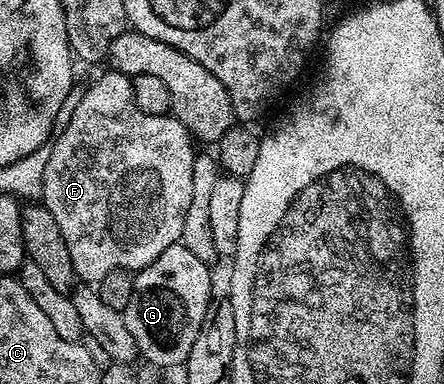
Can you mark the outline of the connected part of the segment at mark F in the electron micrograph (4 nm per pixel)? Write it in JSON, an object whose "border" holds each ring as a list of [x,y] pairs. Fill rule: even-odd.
{"border":[[[106,71],[83,94],[79,97],[79,102],[75,105],[75,110],[71,113],[71,118],[67,122],[62,122],[57,136],[49,145],[49,163],[45,163],[45,175],[43,176],[43,196],[41,204],[47,208],[49,215],[57,219],[57,227],[61,227],[61,235],[65,239],[65,247],[69,247],[69,259],[73,259],[73,268],[75,268],[76,278],[83,283],[98,283],[109,275],[109,271],[114,269],[125,269],[128,271],[138,271],[144,269],[165,247],[173,247],[180,244],[181,227],[185,227],[185,211],[189,211],[189,199],[193,199],[193,163],[197,156],[196,146],[193,144],[193,138],[187,132],[187,128],[170,115],[162,117],[161,115],[145,115],[137,107],[133,99],[133,87],[131,78],[123,73]]]}

